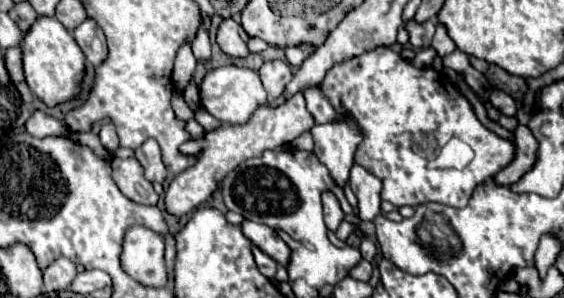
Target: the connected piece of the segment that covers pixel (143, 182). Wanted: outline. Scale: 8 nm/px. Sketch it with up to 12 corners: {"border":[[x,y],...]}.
{"border":[[134,156],[112,160],[112,180],[132,202],[158,204]]}

